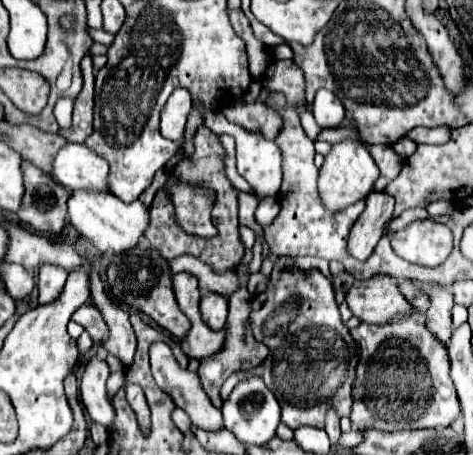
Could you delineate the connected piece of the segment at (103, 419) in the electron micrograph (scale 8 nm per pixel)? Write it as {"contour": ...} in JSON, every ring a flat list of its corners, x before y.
{"contour":[[92,358,84,370,80,384,80,398,90,414,90,418,102,426,110,426,116,418,116,410,112,400,108,398,106,380,110,376,110,368,102,358]]}

